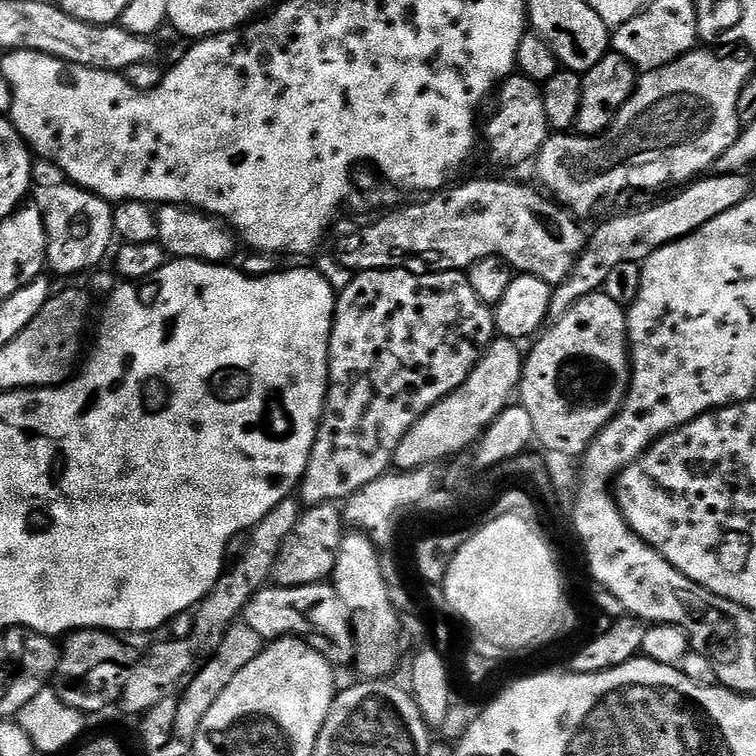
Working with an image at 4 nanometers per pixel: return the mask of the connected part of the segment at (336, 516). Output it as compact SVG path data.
M335 503L314 504L305 507L298 526L290 530L286 542L282 542L280 557L272 571L271 583L278 588L310 586L327 581L338 562L338 550L346 535L344 513Z

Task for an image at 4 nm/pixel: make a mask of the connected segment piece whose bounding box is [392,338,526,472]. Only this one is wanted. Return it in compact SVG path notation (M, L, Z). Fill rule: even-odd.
M493 340L470 378L466 378L458 390L439 400L430 410L426 410L426 414L422 414L422 418L418 418L418 422L414 422L406 438L398 442L398 450L394 450L393 465L399 471L413 472L427 464L459 457L459 452L466 451L468 447L469 451L517 395L526 359L525 353L520 353L520 348L521 345L515 340Z

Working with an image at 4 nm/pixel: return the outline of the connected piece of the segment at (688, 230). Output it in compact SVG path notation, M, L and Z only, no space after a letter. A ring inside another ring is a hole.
M738 172L704 174L685 183L681 187L684 189L674 193L669 200L660 200L649 208L638 209L637 212L624 212L621 216L612 216L605 224L598 225L587 237L572 273L562 283L553 287L548 320L560 320L583 296L601 291L606 282L606 274L610 274L614 266L622 266L622 262L640 264L662 246L686 238L702 226L706 226L706 222L714 222L718 214L734 210L734 206L753 195L754 188L746 177L747 175Z

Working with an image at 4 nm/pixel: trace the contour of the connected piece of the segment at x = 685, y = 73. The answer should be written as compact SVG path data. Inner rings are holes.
M716 50L685 52L671 64L645 72L636 81L632 97L620 107L620 113L598 136L552 134L535 157L536 176L545 184L547 195L577 218L588 216L596 204L623 192L648 192L675 180L688 182L707 173L739 138L742 125L738 118L738 94L754 68L740 56L719 56Z

